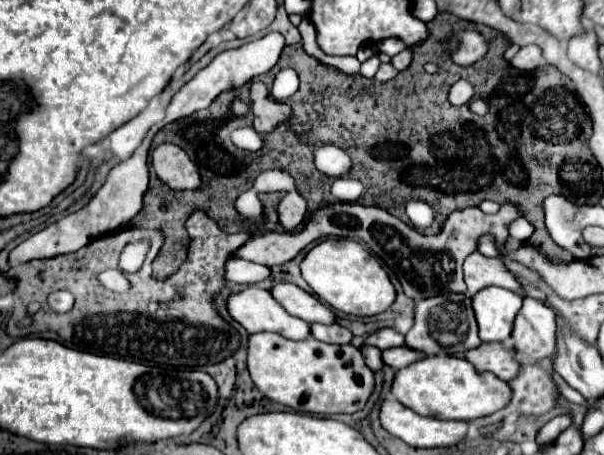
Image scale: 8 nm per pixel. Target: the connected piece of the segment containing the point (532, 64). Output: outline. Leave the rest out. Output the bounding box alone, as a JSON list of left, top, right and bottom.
[511,45,545,71]

